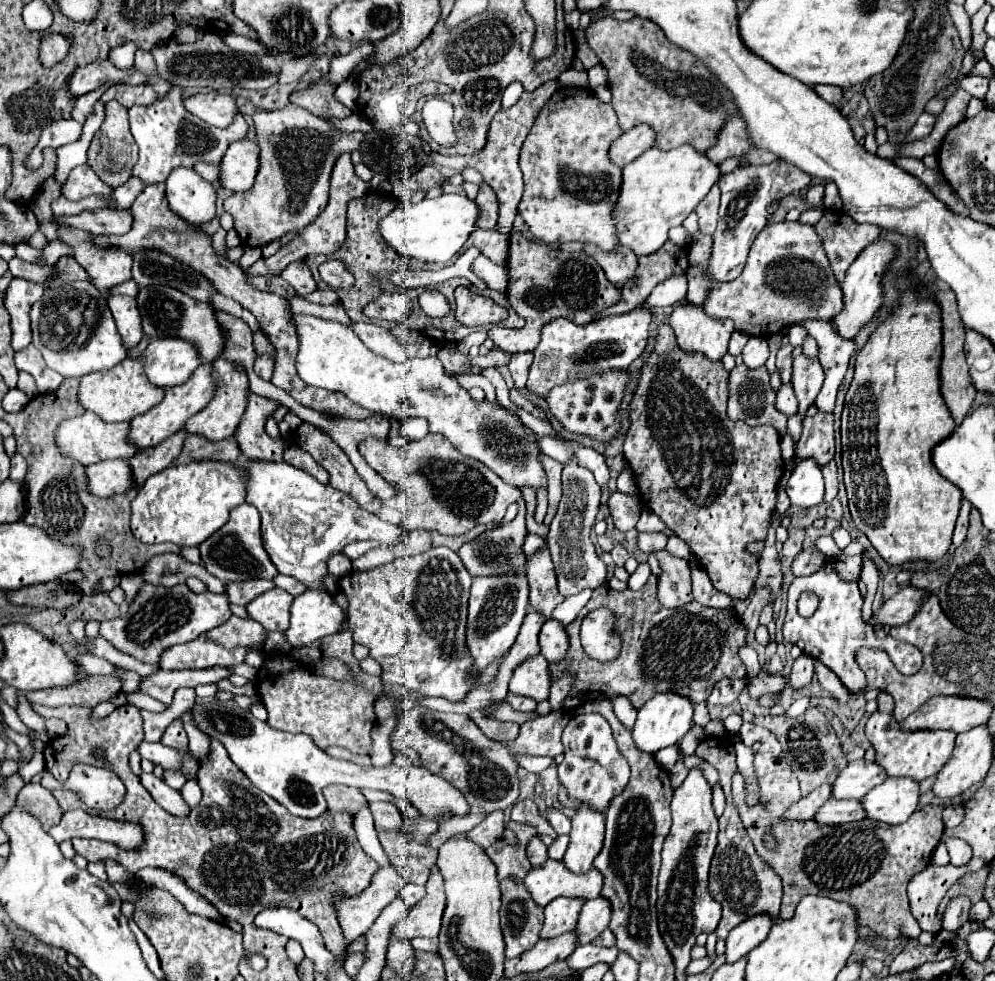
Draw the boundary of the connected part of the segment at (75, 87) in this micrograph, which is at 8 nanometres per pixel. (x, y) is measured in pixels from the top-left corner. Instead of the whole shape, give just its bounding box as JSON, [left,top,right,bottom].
[67,60,145,96]

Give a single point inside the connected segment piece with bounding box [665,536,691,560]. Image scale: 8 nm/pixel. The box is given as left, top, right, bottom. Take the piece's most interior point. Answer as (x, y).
(679, 547)

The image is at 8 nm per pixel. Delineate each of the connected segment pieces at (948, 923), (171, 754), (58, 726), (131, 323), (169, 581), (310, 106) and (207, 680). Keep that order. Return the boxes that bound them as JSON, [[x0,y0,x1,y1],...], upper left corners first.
[[943,896,971,932],[139,742,199,780],[45,719,67,738],[107,296,143,348],[141,554,223,594],[293,82,353,118],[139,668,229,706]]

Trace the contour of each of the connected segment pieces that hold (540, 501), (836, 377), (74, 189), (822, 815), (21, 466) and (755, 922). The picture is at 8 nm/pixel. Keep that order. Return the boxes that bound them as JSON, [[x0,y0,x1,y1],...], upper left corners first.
[[535,492,547,524],[803,322,857,412],[61,166,111,200],[815,798,865,824],[11,452,27,480],[725,914,773,962]]

